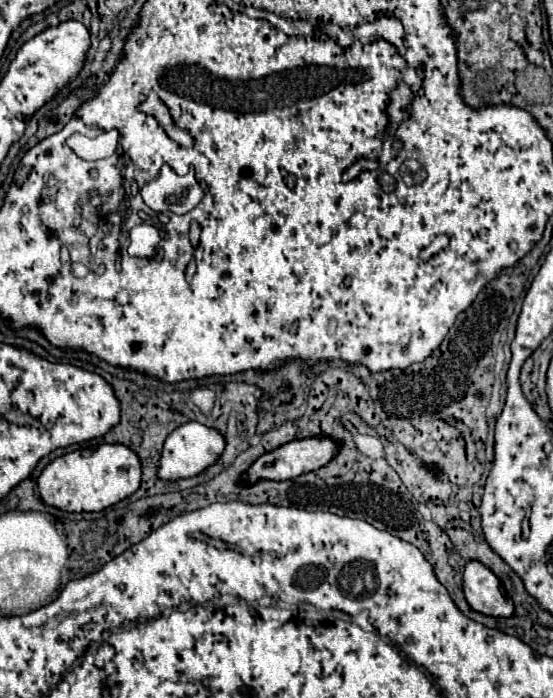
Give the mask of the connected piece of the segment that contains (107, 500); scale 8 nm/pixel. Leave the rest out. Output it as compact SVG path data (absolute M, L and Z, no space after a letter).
M101 444L91 456L83 456L81 450L75 450L71 454L55 458L41 472L41 476L37 480L37 490L43 498L43 502L49 506L55 506L55 508L61 508L67 512L97 512L97 510L103 510L107 506L117 504L123 498L137 492L139 484L141 484L141 460L139 460L139 456L123 444Z

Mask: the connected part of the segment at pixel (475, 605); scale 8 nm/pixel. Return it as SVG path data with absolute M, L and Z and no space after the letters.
M471 560L465 566L463 592L475 612L503 618L513 614L513 600L499 584L499 578L477 560Z

